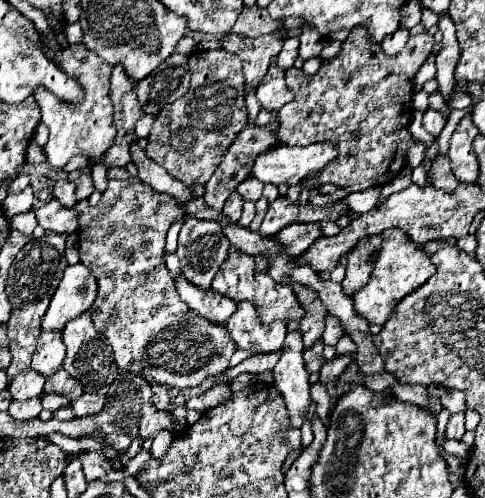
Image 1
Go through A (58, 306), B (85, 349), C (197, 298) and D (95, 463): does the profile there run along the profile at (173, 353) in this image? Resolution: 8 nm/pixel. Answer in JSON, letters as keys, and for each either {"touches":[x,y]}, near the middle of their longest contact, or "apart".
{"A":{"touches":[93,277]},"B":{"touches":[105,337]},"C":{"touches":[193,311]},"D":"apart"}

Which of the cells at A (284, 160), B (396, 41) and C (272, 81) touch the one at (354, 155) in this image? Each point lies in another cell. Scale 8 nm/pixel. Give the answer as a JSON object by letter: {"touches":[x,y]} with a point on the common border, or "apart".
{"A":{"touches":[317,142]},"B":{"touches":[397,52]},"C":{"touches":[290,90]}}

